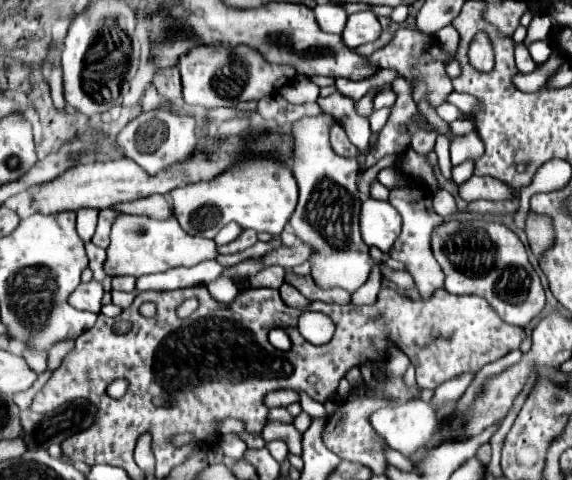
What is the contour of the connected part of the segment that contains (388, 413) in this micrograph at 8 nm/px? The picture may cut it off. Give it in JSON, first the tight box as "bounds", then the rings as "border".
{"bounds":[371,400,439,456],"border":[[[421,400],[399,408],[383,408],[371,414],[371,424],[393,450],[411,456],[419,446],[431,440],[439,420],[435,410]]]}

